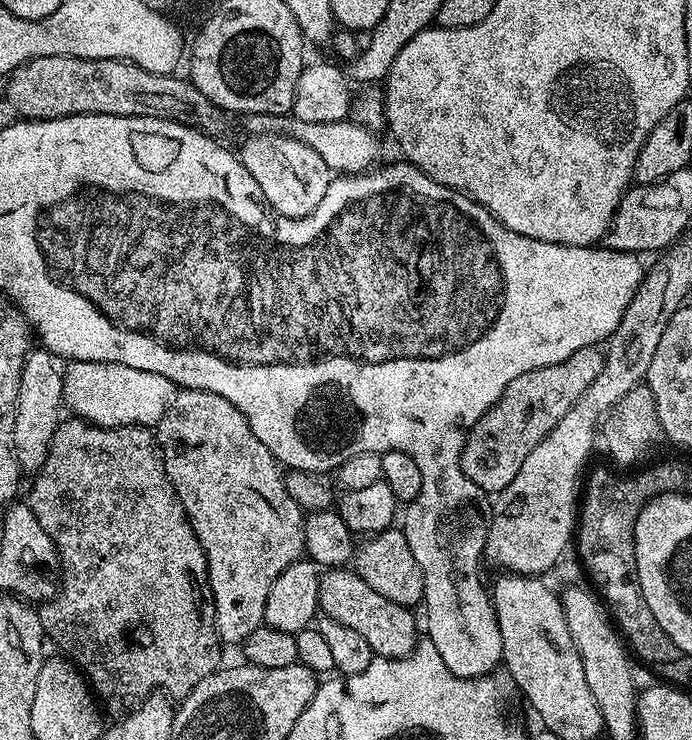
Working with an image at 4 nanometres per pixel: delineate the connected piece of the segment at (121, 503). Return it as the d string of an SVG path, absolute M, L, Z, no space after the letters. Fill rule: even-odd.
M66 418L61 419L58 430L50 442L50 450L46 462L35 473L32 489L26 496L26 502L34 510L38 522L42 522L42 530L50 534L60 556L62 565L62 587L53 600L41 603L38 611L44 627L44 635L54 641L57 649L67 659L71 660L86 677L93 693L101 701L105 700L114 711L123 713L144 703L149 696L164 693L172 698L183 698L202 682L212 672L221 667L221 638L216 633L216 625L212 615L211 603L206 602L206 585L208 582L208 563L204 557L202 546L190 526L188 517L184 515L184 507L178 498L171 482L165 479L161 459L153 451L152 440L149 440L147 428L136 431L134 424L122 425L120 428L99 428L88 423L71 423Z

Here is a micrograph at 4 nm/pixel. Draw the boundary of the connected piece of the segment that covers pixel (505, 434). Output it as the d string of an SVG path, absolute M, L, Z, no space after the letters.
M593 346L570 354L570 358L554 366L530 370L514 378L514 382L506 386L500 401L468 430L460 455L460 465L466 478L476 483L484 494L498 494L510 486L510 482L514 482L514 474L522 470L526 454L530 454L530 450L534 450L534 446L554 430L556 423L571 410L586 386L590 386L603 369L604 352Z

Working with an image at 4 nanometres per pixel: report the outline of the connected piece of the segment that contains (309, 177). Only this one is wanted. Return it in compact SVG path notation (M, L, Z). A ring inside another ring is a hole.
M278 134L249 135L241 148L238 148L240 160L250 170L254 182L262 190L267 207L271 211L289 216L296 220L299 216L310 214L326 198L326 190L334 178L334 172L316 150L306 146L296 138Z

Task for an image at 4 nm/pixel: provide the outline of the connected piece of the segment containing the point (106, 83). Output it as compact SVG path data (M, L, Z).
M39 56L19 64L7 77L8 100L20 118L30 120L61 120L63 116L153 116L163 120L176 120L191 128L199 128L216 138L227 126L229 117L224 109L211 104L191 82L179 80L179 75L163 76L139 68L131 60L83 60L73 56Z

